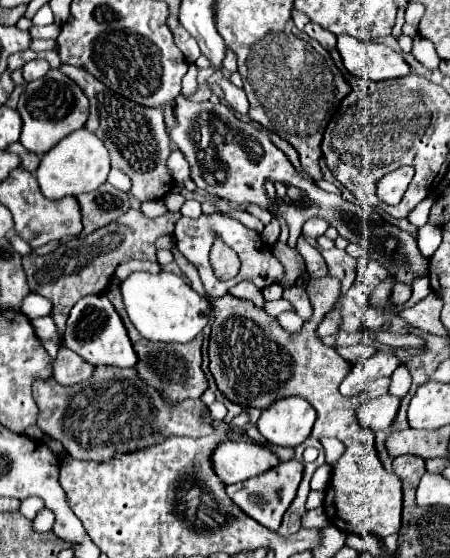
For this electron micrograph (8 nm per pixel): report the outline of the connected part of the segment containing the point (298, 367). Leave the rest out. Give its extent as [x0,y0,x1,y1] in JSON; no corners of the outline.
[209,276,401,538]

